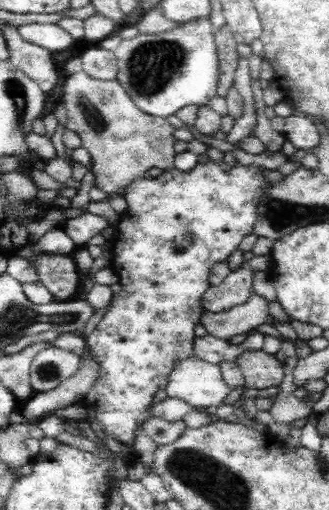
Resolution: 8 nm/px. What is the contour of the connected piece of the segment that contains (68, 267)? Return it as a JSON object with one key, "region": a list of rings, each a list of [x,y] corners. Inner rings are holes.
{"region":[[[26,244],[16,256],[30,261],[38,273],[39,281],[52,293],[52,300],[68,302],[79,288],[79,270],[71,256],[37,254],[34,244]]]}

